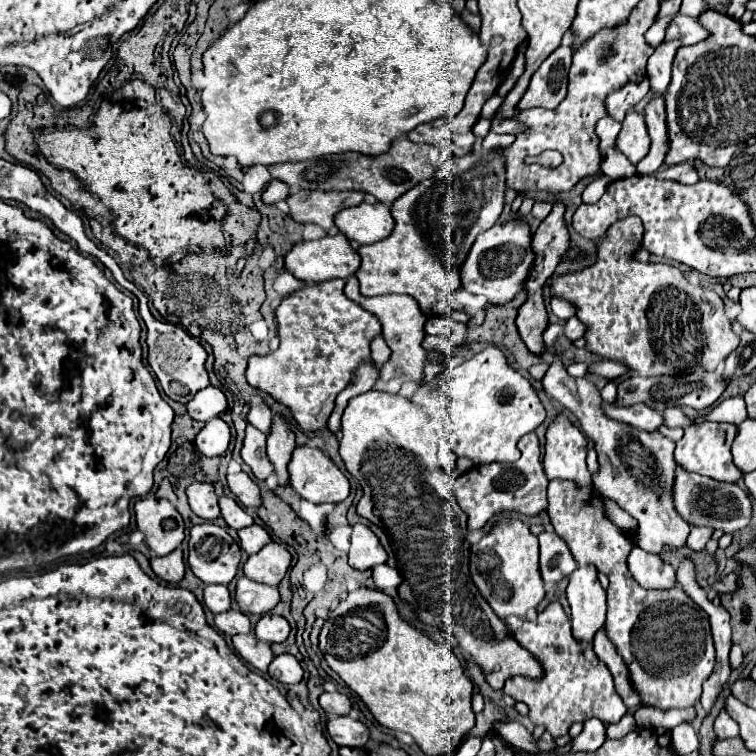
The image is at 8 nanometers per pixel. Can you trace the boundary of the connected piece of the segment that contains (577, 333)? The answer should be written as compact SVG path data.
M571 317L571 319L565 323L563 333L565 333L567 337L571 337L573 341L575 341L575 339L581 339L581 337L585 335L585 325L581 325L581 323L577 321L577 317Z

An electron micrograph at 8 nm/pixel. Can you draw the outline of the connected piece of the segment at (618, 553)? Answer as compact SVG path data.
M549 481L549 505L547 515L551 519L553 529L565 539L575 561L579 565L597 565L601 573L609 577L607 591L607 635L615 643L617 651L623 655L633 687L641 693L643 703L657 709L679 709L691 707L701 697L701 685L711 675L715 665L715 647L709 629L707 613L693 603L693 599L681 589L675 587L671 591L649 591L637 585L627 569L627 557L635 547L633 535L629 531L613 525L603 507L603 495L593 489L593 485L585 485L585 489L577 489L573 481Z

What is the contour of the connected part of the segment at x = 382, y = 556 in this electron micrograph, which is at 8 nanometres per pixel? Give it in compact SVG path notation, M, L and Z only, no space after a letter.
M355 525L351 535L349 565L355 569L371 569L387 561L387 551L383 549L379 537L367 525Z

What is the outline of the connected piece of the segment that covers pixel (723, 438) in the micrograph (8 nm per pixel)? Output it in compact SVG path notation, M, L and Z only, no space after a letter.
M705 421L705 423L691 425L689 429L685 429L683 439L675 447L675 461L685 471L699 473L699 475L711 477L715 481L737 483L737 479L741 477L741 471L735 467L733 457L731 457L731 443L733 443L735 435L737 435L737 427L729 425L729 423L709 423L709 421Z

